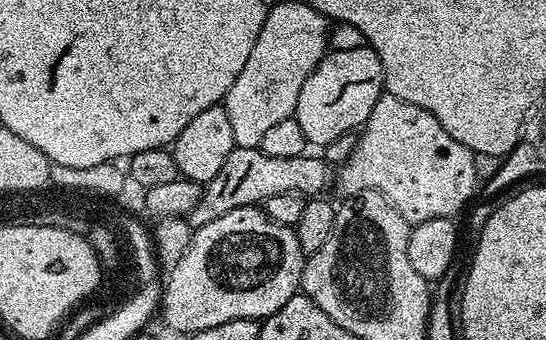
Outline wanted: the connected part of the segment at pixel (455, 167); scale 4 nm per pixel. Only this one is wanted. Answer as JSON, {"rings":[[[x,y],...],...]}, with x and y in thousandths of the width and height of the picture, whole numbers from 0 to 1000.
{"rings":[[[711,274],[700,276],[698,294],[687,309],[687,321],[679,321],[679,344],[668,359],[665,382],[659,388],[661,412],[654,421],[654,435],[647,444],[647,459],[634,474],[625,491],[625,506],[615,506],[614,538],[625,547],[625,562],[637,579],[652,579],[665,562],[696,562],[723,603],[723,615],[731,615],[731,626],[744,644],[751,662],[762,662],[775,650],[789,650],[791,644],[830,644],[850,615],[859,597],[859,582],[866,574],[866,559],[877,550],[877,529],[870,503],[870,474],[866,471],[866,447],[853,438],[846,421],[833,415],[833,403],[826,403],[826,391],[819,391],[819,379],[811,379],[811,368],[804,368],[804,356],[786,326],[777,326],[767,309],[753,309],[745,297],[738,297],[731,285]]]}

